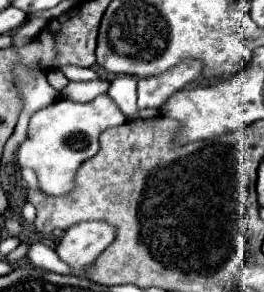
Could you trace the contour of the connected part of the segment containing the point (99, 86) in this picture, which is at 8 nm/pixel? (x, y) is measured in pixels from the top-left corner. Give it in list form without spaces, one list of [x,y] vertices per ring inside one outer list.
[[[95,79],[95,81],[81,81],[81,83],[69,83],[61,93],[65,99],[73,99],[73,101],[91,101],[93,97],[107,93],[109,89],[109,81],[103,79]]]

